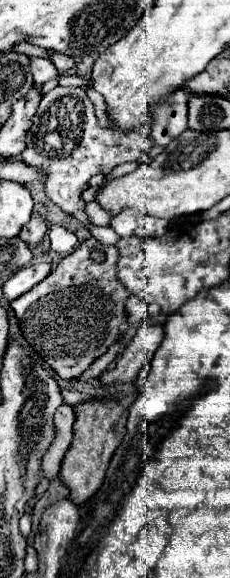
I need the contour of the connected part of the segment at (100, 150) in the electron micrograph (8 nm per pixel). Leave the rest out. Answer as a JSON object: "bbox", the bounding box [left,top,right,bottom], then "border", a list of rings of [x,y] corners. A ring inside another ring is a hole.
{"bbox":[22,87,152,245],"border":[[[56,87],[46,93],[40,101],[38,113],[34,115],[34,125],[30,135],[26,135],[26,151],[22,159],[28,165],[38,165],[50,173],[46,181],[46,197],[56,203],[62,211],[74,215],[82,221],[92,235],[104,245],[116,245],[120,239],[114,229],[94,227],[88,223],[84,213],[84,201],[80,201],[80,193],[88,187],[92,175],[110,175],[114,167],[136,161],[144,151],[150,149],[152,141],[140,133],[114,133],[114,129],[102,129],[94,115],[94,105],[84,93],[82,87]]]}

